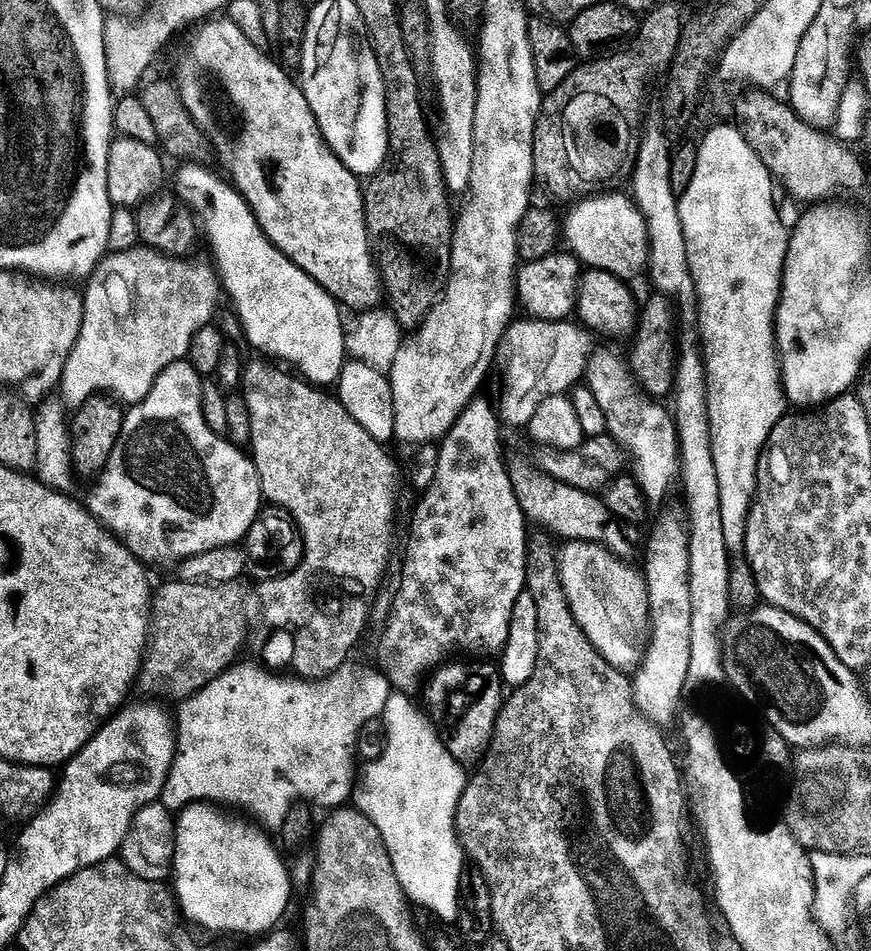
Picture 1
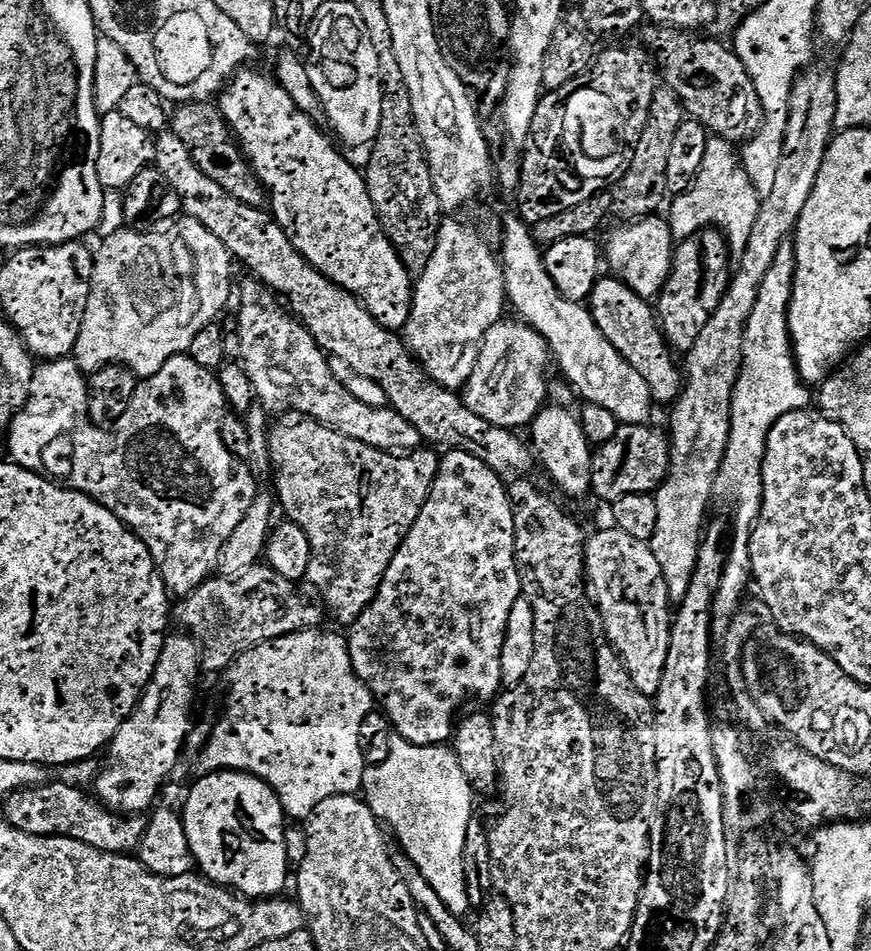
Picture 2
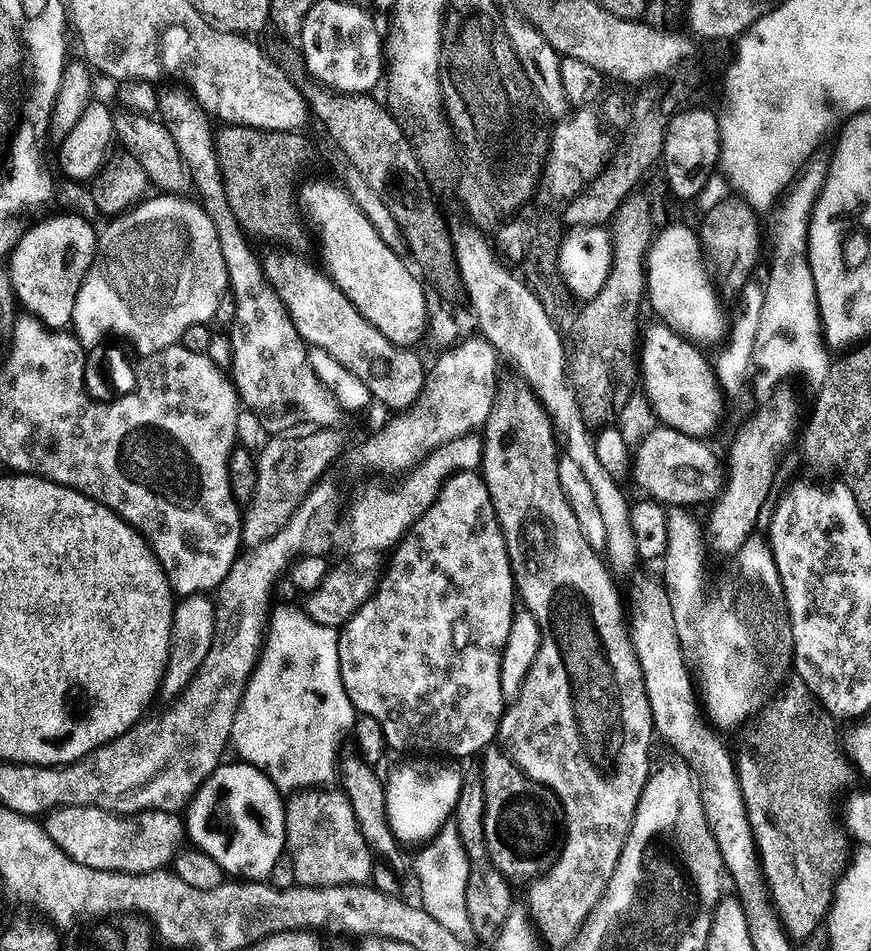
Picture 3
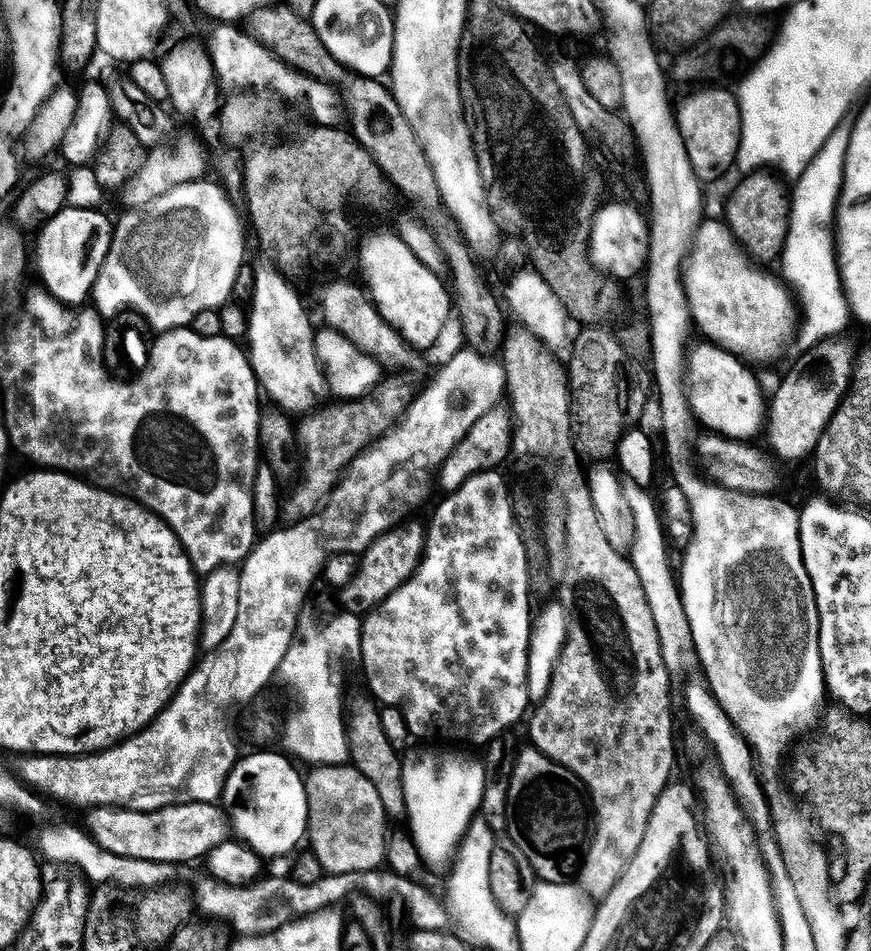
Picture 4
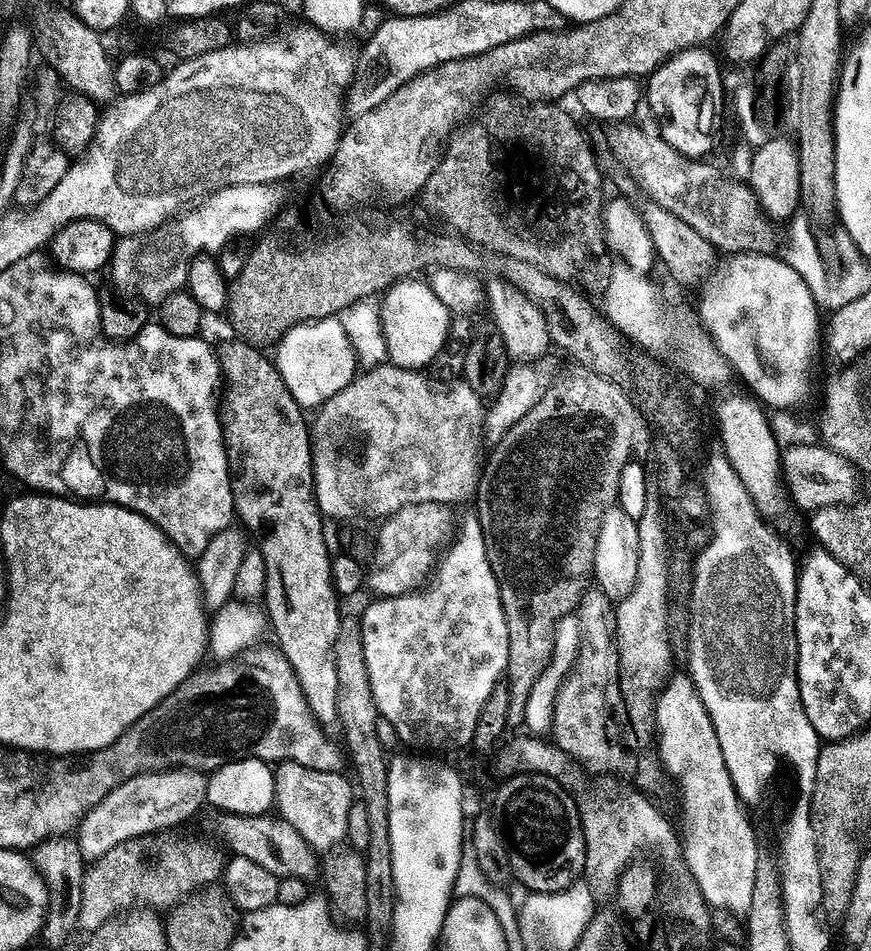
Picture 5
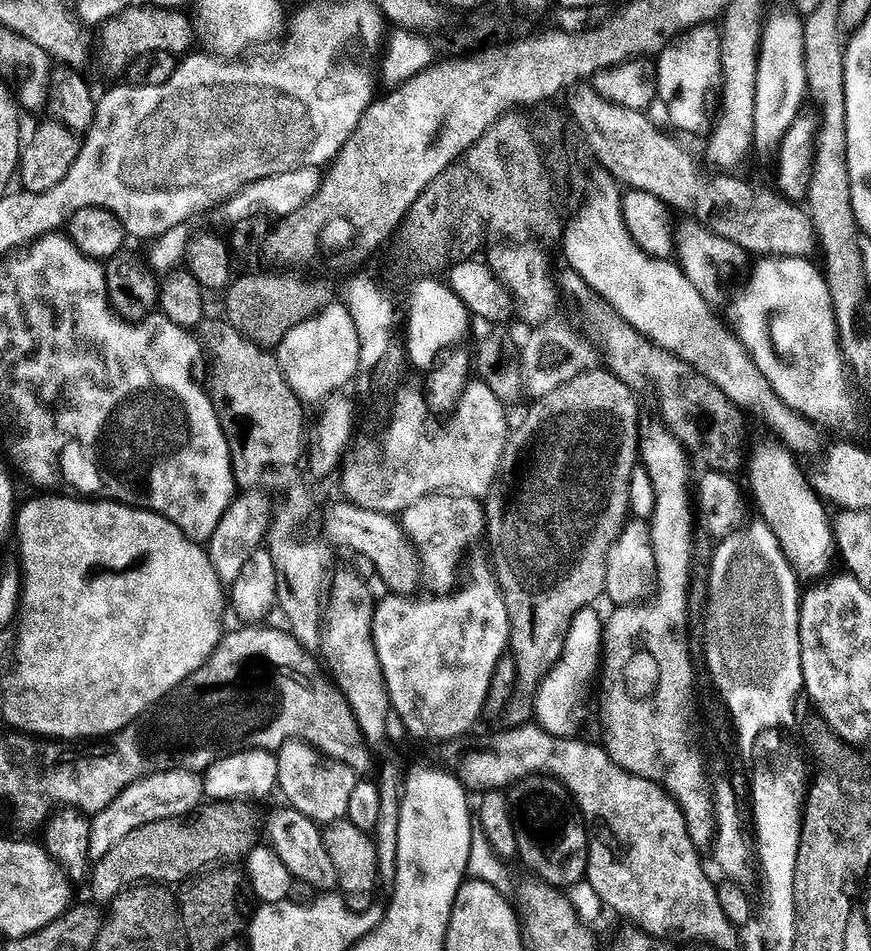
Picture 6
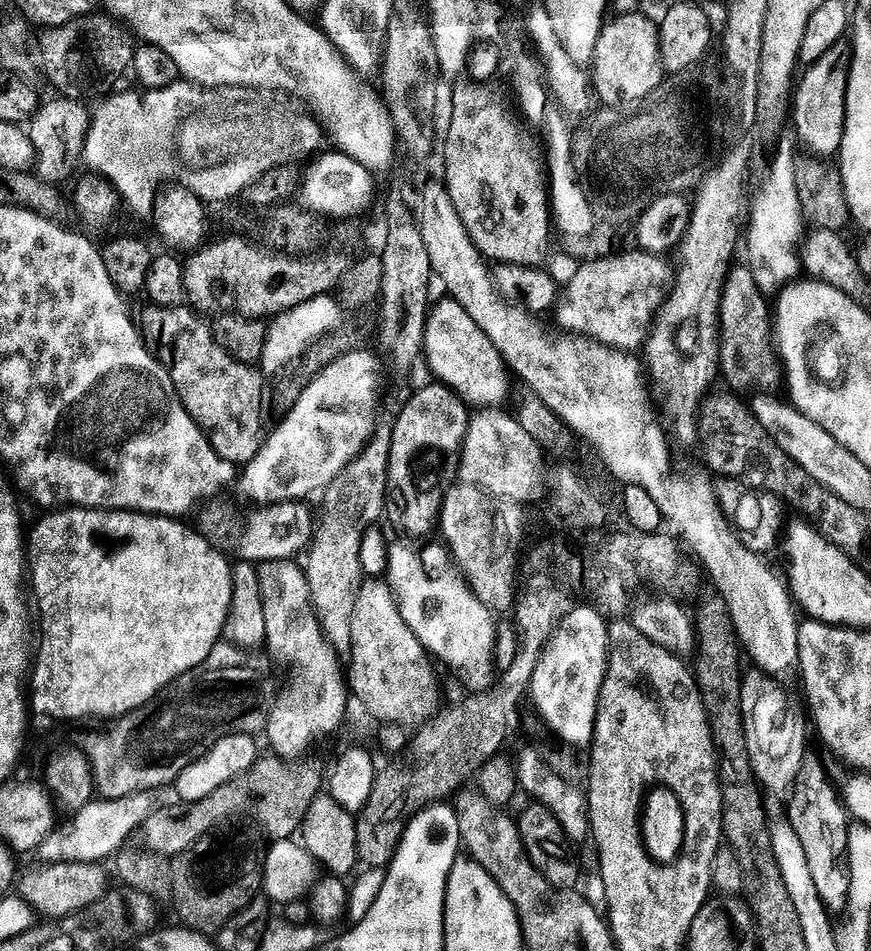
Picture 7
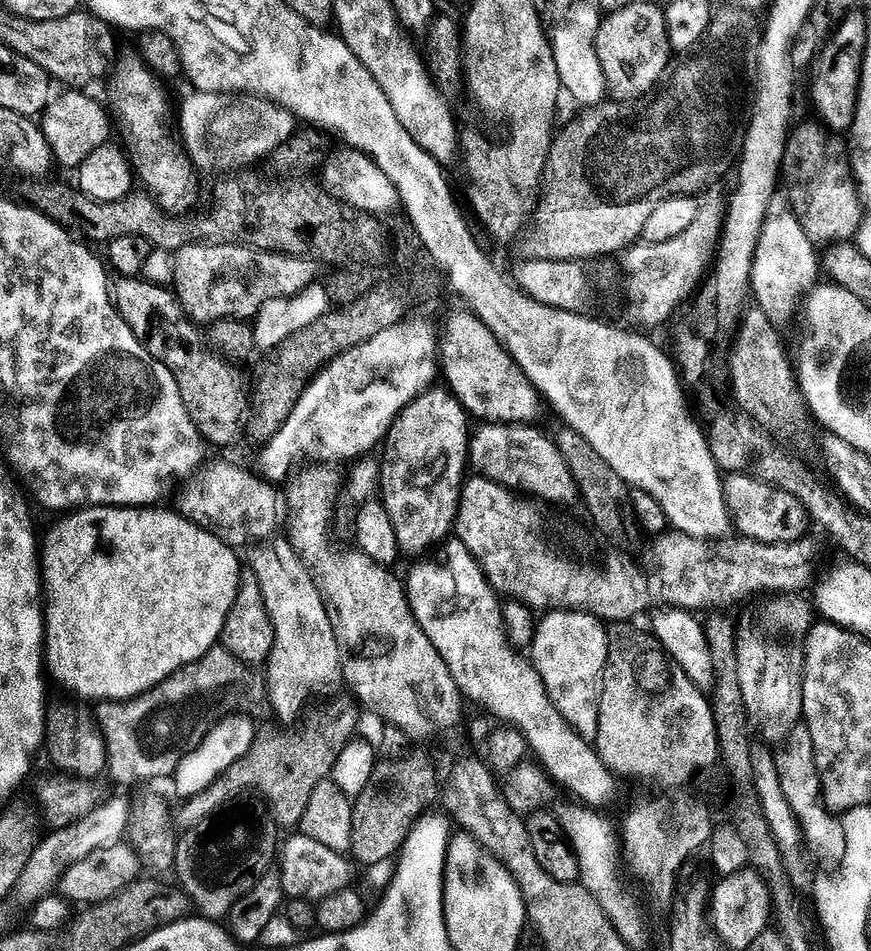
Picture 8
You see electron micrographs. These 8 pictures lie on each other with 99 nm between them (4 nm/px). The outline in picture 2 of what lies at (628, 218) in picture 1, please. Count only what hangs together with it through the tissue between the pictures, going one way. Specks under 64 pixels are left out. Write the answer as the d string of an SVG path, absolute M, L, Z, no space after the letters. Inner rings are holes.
M661 215L645 217L643 220L635 221L620 227L614 231L604 245L604 258L615 275L624 281L628 288L636 294L640 292L653 292L658 297L662 288L669 278L672 270L672 258L675 233L672 231L671 223Z

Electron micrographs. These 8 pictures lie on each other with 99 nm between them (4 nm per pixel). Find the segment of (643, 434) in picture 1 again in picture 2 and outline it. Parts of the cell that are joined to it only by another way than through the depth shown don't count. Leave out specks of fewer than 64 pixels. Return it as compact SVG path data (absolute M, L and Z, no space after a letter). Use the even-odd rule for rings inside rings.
M559 294L558 308L546 320L543 339L555 363L557 360L559 368L585 403L609 410L620 424L648 424L651 421L654 401L645 379L610 347L607 339L594 336L591 311L587 307Z

